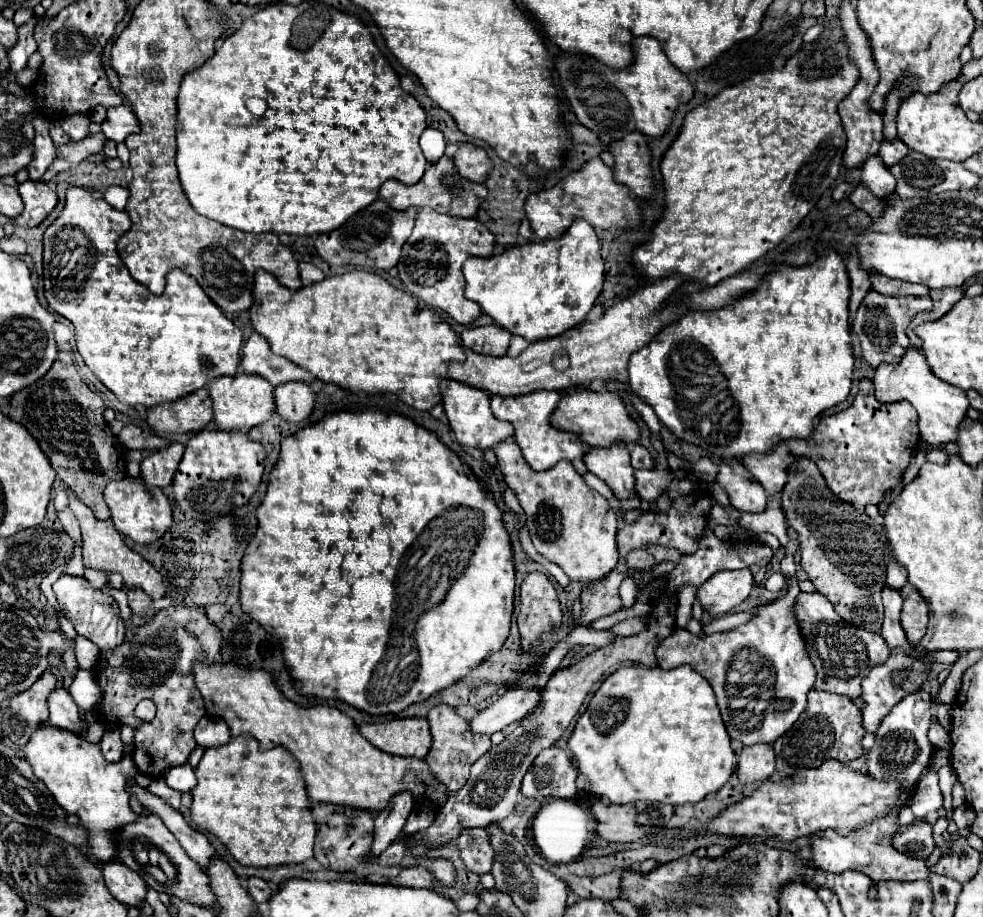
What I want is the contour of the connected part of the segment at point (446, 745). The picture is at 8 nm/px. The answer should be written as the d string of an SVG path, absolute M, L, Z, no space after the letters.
M435 705L429 715L427 715L427 721L431 725L431 737L433 737L433 745L425 757L425 761L429 763L433 775L439 779L439 783L443 783L449 793L455 793L459 791L465 781L469 779L469 769L471 765L485 753L491 749L491 739L489 737L483 737L483 735L473 735L469 731L469 723L455 715L453 707L449 705Z

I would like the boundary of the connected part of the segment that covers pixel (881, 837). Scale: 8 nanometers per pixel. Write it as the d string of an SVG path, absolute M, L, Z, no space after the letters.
M893 811L893 815L887 815L885 819L877 819L877 823L871 823L869 827L861 827L861 831L855 831L849 837L841 837L835 831L825 831L823 839L821 837L811 839L813 865L827 873L843 873L847 869L857 869L869 875L873 881L929 879L931 871L923 859L907 857L891 847L889 837L893 837L895 831L897 831L897 811Z

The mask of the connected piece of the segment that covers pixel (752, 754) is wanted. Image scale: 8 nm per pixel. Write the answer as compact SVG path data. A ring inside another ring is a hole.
M771 745L743 747L737 761L737 775L743 785L765 781L775 771L775 753Z

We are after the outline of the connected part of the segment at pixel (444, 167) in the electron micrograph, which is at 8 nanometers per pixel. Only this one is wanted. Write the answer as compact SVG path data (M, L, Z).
M443 155L437 163L429 163L425 175L415 185L405 185L397 179L387 179L379 189L379 197L385 199L387 203L391 203L391 207L395 207L395 209L431 207L435 211L455 215L455 217L475 217L479 211L479 205L483 203L487 193L489 193L489 189L483 183L471 183L469 179L461 177L455 169L453 157L449 157L449 155Z

